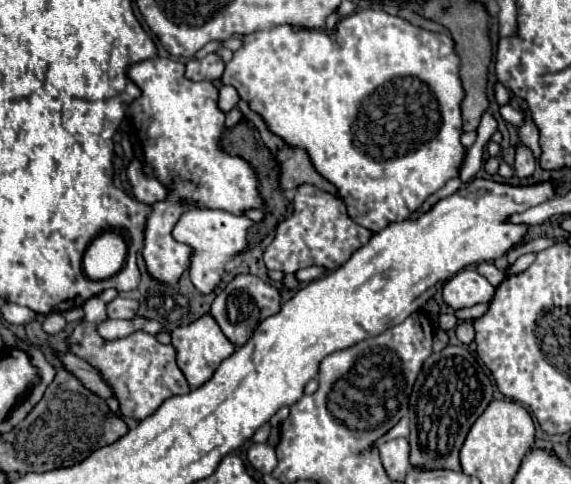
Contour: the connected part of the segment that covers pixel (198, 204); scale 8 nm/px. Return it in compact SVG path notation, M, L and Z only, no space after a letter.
M153 57L153 59L133 63L127 69L127 77L141 89L141 97L129 105L129 113L133 117L137 135L143 145L145 163L153 169L155 179L159 179L167 187L167 199L155 203L149 215L147 229L145 229L145 247L141 255L145 259L147 273L155 281L173 287L177 285L181 275L189 271L189 259L193 253L189 245L175 241L171 235L181 213L189 209L221 209L233 215L243 215L249 209L263 209L265 203L263 203L263 197L259 195L259 177L255 167L243 157L229 155L227 151L221 151L219 147L219 141L225 129L225 113L217 107L219 91L211 81L195 83L185 79L185 63L173 61L169 57Z

